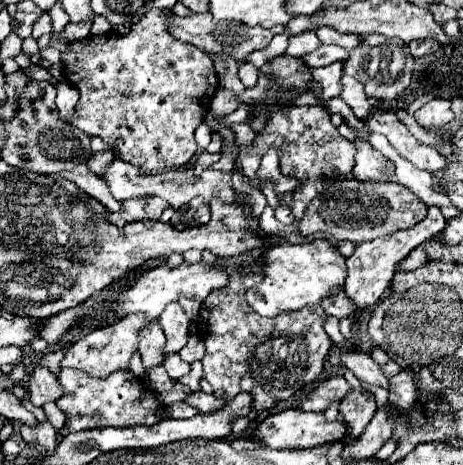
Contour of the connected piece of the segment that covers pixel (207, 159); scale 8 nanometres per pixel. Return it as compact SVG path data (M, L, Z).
M204 151L204 153L198 155L198 159L196 159L192 171L194 171L196 175L200 175L204 169L208 169L208 167L210 167L212 163L216 163L218 159L220 159L220 153L214 153L214 155L212 155L212 153L206 153L206 151Z

